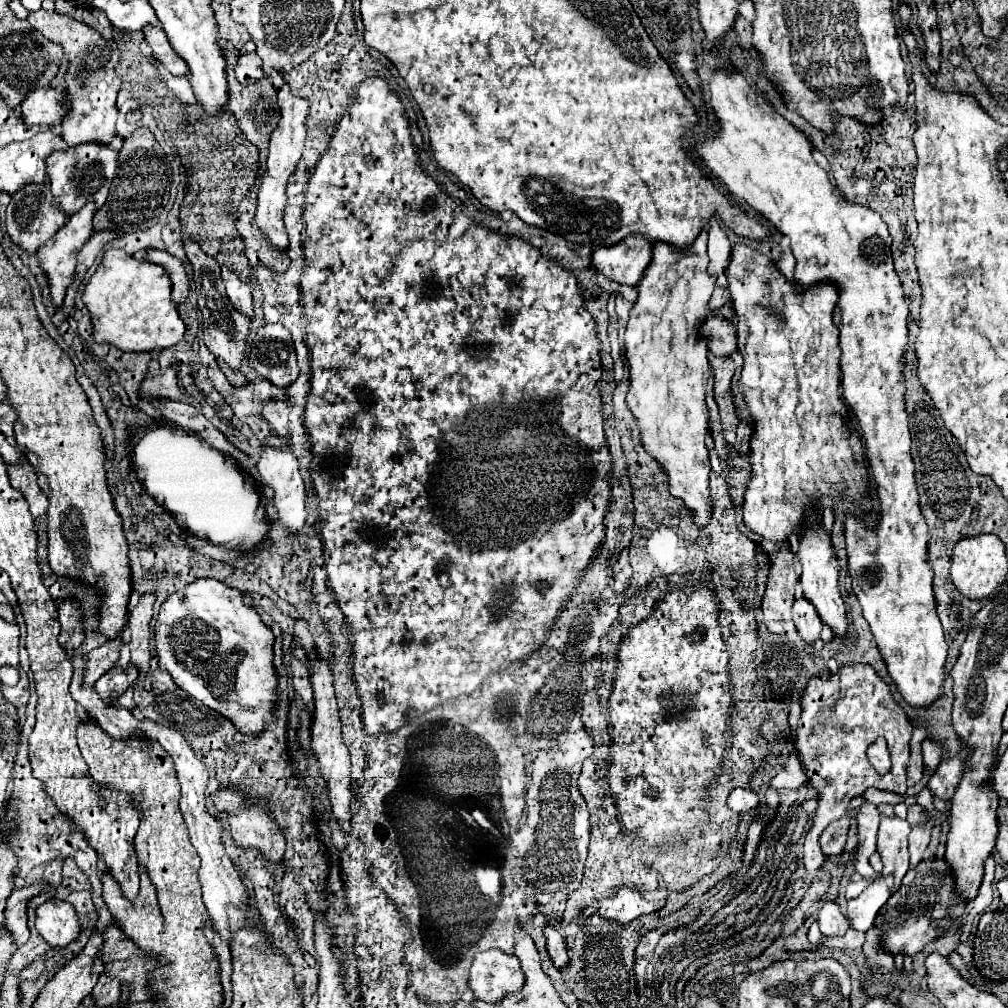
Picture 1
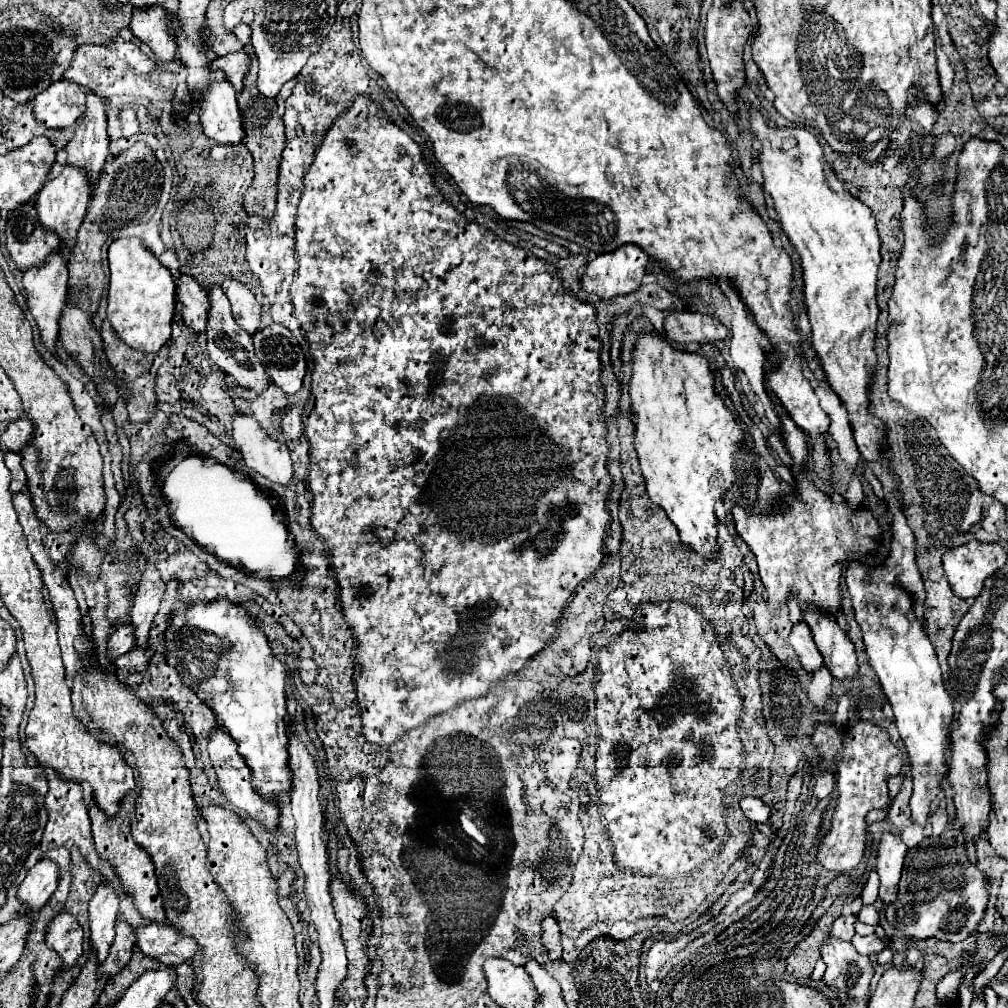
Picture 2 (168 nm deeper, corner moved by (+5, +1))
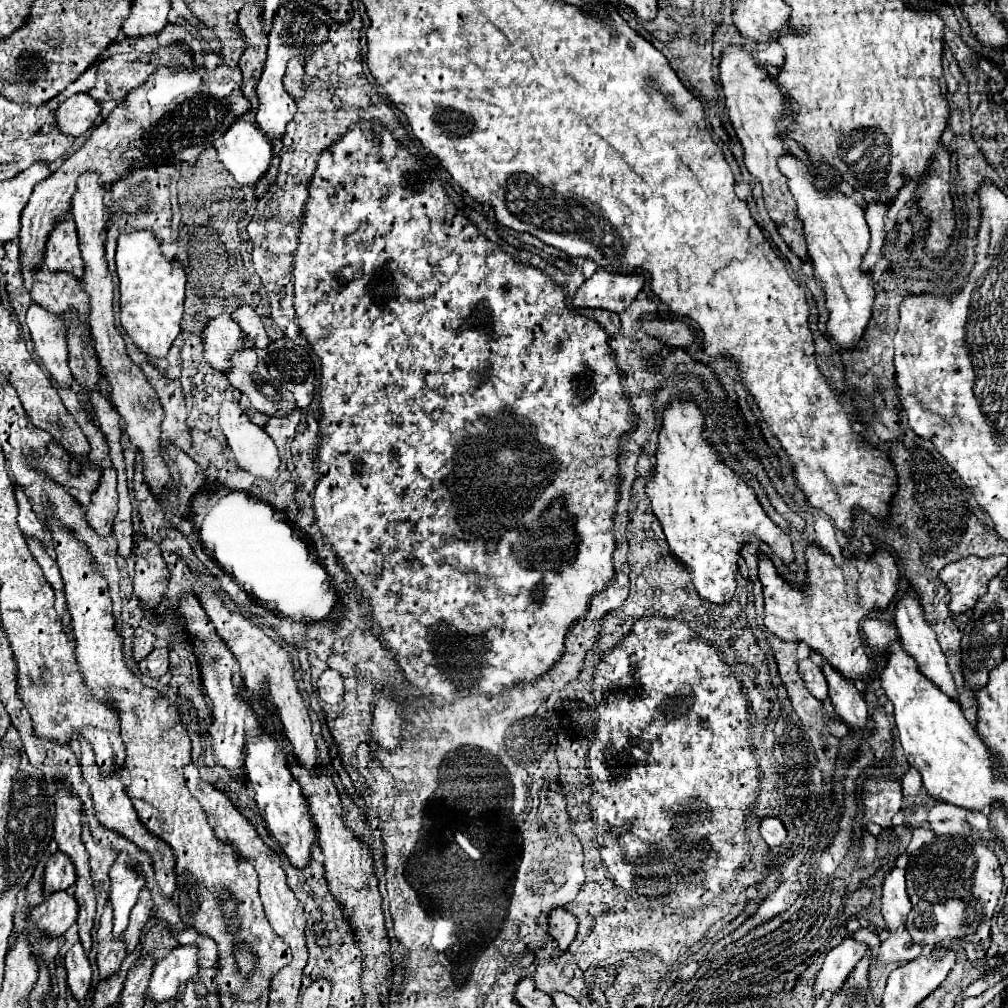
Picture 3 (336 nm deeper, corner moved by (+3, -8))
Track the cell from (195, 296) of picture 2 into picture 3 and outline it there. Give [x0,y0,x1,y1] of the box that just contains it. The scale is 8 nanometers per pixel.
[202,314,246,372]

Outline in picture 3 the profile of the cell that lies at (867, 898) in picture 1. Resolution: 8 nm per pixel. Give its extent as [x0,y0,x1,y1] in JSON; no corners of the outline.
[814,938,866,996]

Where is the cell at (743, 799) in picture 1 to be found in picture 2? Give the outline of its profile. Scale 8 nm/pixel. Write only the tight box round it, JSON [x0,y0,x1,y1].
[740,797,770,823]

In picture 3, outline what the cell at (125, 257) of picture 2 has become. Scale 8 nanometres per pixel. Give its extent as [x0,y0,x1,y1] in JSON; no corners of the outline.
[116,230,186,358]

